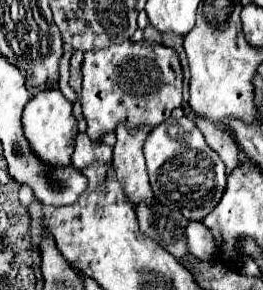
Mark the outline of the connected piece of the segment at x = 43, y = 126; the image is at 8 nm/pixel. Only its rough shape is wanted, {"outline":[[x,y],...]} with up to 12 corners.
{"outline":[[59,89],[25,105],[23,133],[47,167],[69,167],[73,105]]}

